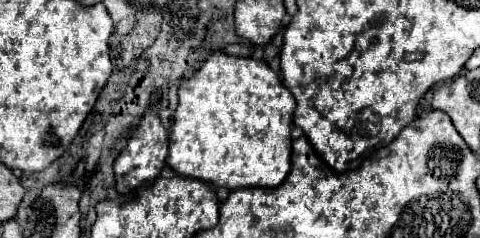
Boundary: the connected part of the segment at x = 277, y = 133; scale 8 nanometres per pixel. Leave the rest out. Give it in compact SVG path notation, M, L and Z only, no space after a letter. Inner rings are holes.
M215 50L207 56L201 68L179 84L179 106L169 136L169 166L191 178L213 182L217 186L237 188L275 188L291 170L291 126L295 112L295 98L283 86L279 74L271 70L265 60L227 56Z

